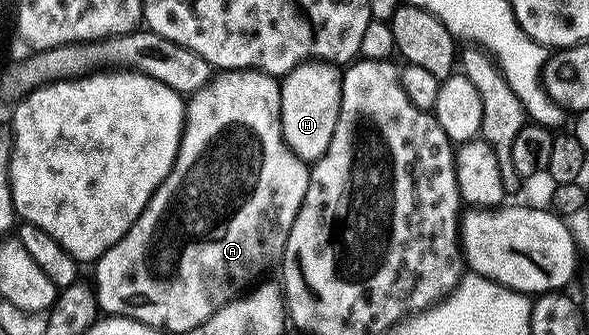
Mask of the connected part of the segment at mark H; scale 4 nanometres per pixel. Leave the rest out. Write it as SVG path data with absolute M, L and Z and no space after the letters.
M307 61L282 78L279 90L285 143L302 161L314 163L325 155L329 139L333 139L333 127L337 127L343 90L340 70L326 61Z

